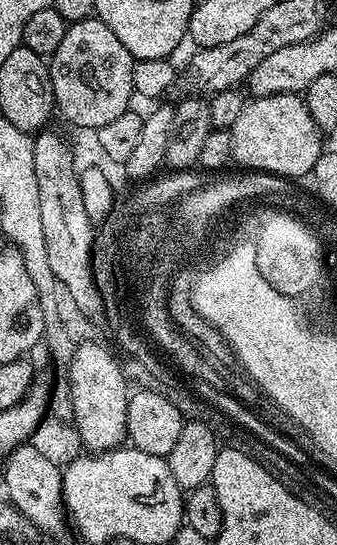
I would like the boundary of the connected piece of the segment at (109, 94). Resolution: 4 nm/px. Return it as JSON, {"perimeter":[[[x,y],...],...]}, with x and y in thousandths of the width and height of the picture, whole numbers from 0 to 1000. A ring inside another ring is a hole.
{"perimeter":[[[279,29],[214,42],[139,114],[166,207],[264,242],[365,213],[386,200],[383,185],[401,180],[389,147],[398,112],[353,66],[300,33]]]}

